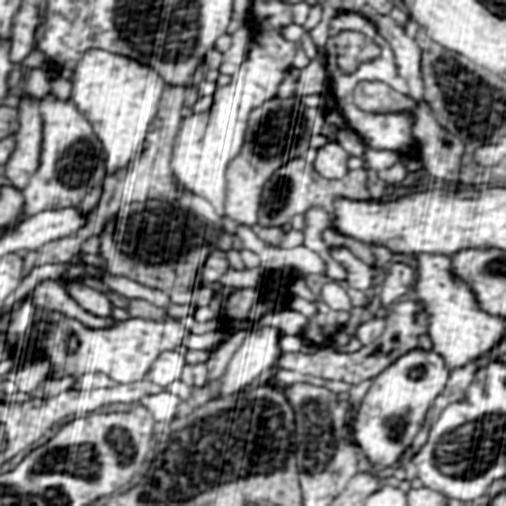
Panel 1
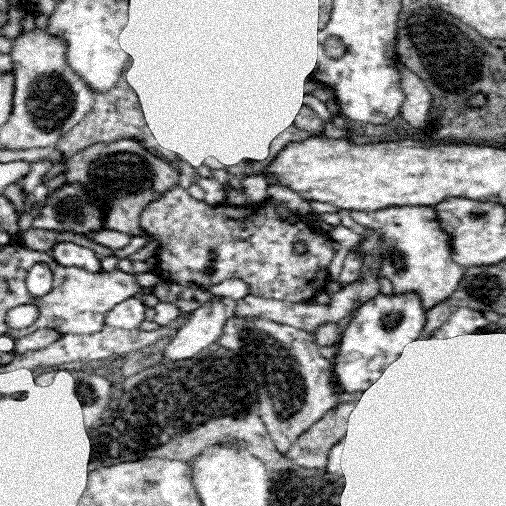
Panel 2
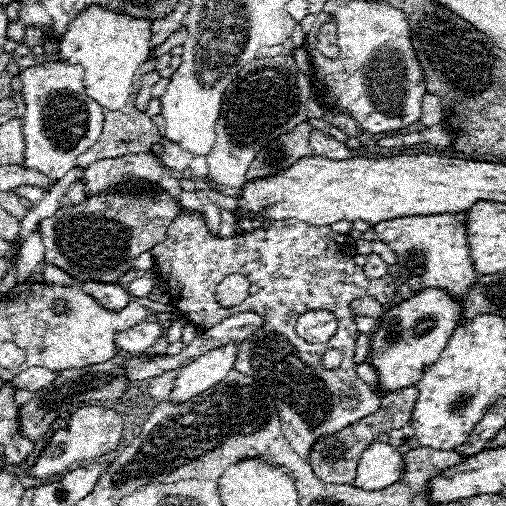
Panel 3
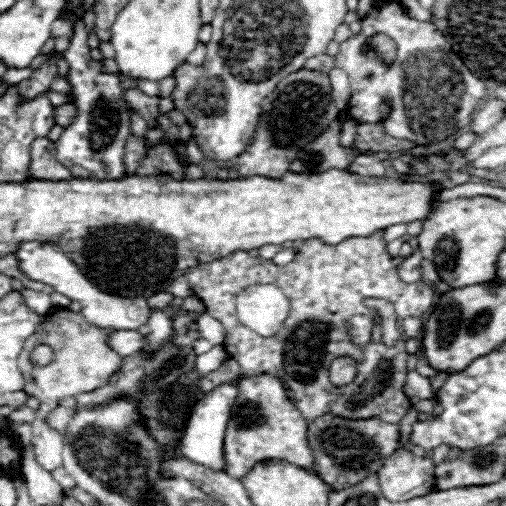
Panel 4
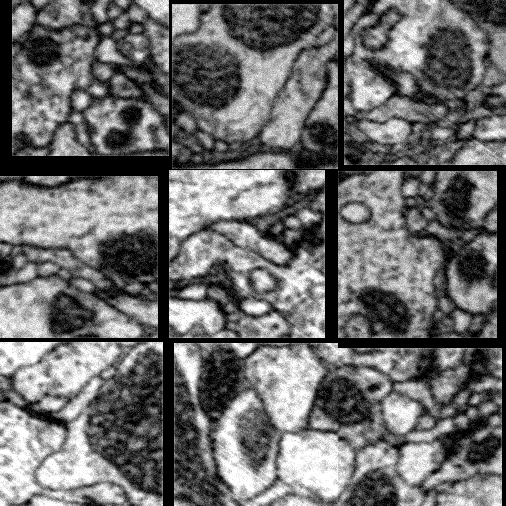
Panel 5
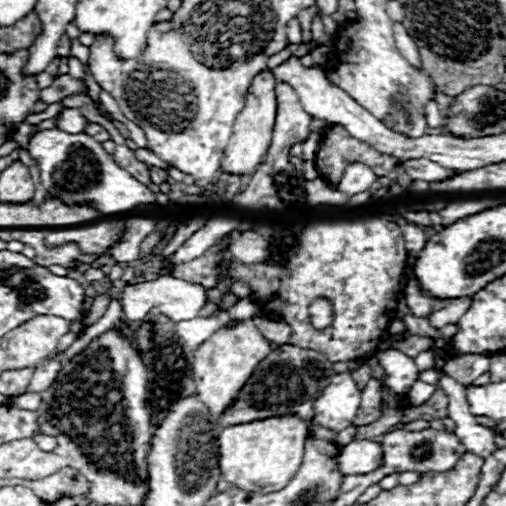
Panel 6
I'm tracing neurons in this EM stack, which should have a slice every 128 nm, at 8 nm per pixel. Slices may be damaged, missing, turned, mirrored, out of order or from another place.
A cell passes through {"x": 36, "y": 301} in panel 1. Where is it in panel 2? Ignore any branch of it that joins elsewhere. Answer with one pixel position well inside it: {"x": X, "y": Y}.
{"x": 7, "y": 217}

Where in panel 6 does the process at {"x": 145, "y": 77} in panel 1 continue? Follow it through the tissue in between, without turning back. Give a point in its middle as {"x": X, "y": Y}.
{"x": 130, "y": 9}

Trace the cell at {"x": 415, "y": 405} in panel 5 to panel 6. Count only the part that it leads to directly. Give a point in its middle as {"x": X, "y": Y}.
{"x": 336, "y": 407}

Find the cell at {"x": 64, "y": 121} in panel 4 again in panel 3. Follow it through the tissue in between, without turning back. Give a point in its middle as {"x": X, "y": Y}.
{"x": 6, "y": 109}

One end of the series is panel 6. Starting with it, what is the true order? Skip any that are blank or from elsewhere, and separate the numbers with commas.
6, 5, 4, 3, 2, 1

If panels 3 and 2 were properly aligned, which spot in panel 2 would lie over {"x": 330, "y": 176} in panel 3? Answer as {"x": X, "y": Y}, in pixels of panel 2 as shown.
{"x": 315, "y": 159}

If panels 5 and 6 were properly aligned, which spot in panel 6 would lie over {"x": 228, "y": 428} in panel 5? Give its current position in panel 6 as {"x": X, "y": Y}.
{"x": 169, "y": 424}

